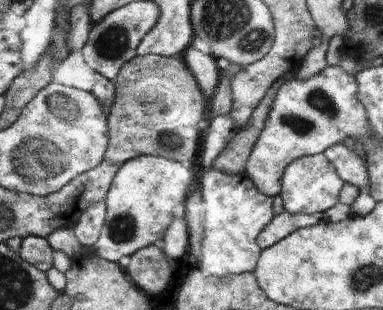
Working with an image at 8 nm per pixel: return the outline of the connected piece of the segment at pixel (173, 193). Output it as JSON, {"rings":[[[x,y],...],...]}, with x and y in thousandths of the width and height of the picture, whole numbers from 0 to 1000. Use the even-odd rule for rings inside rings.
{"rings":[[[394,500],[334,516],[311,542],[287,590],[274,632],[272,723],[258,771],[230,806],[290,845],[308,845],[321,826],[342,826],[363,803],[420,774],[512,603],[504,561],[475,526]]]}

